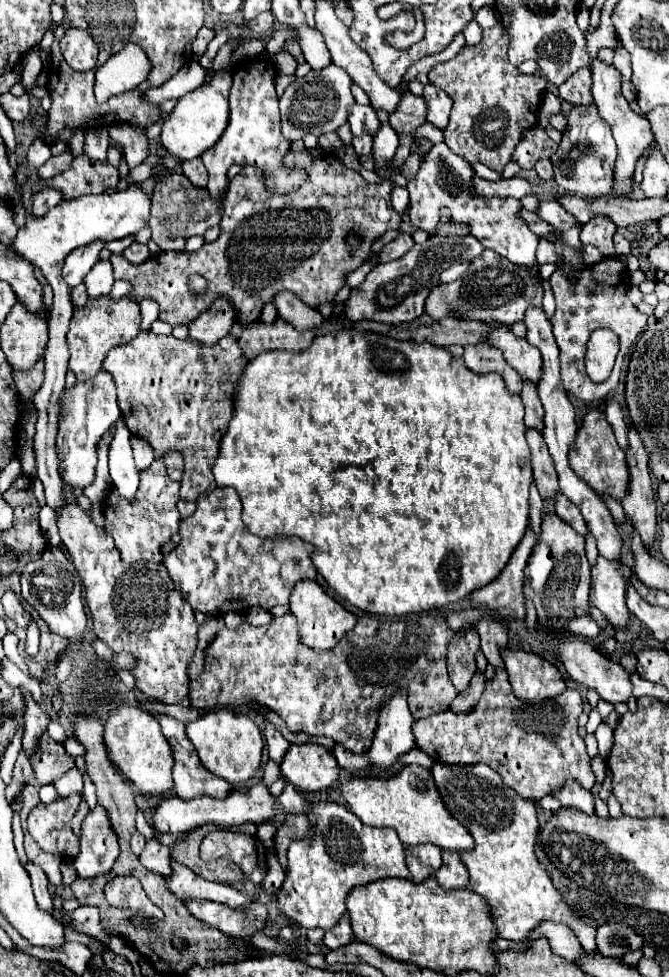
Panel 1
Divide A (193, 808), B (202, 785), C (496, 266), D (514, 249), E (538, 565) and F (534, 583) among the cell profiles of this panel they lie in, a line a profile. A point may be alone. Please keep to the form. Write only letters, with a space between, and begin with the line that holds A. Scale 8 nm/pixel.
A
B
C
D
E F

